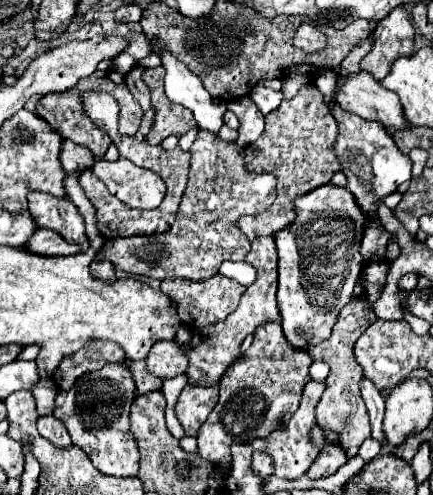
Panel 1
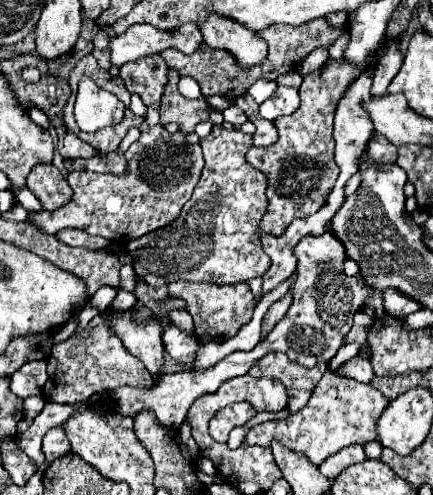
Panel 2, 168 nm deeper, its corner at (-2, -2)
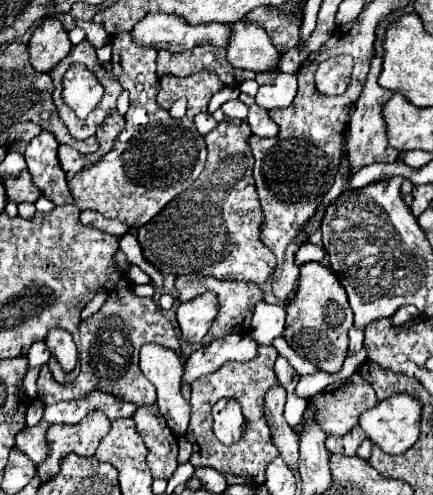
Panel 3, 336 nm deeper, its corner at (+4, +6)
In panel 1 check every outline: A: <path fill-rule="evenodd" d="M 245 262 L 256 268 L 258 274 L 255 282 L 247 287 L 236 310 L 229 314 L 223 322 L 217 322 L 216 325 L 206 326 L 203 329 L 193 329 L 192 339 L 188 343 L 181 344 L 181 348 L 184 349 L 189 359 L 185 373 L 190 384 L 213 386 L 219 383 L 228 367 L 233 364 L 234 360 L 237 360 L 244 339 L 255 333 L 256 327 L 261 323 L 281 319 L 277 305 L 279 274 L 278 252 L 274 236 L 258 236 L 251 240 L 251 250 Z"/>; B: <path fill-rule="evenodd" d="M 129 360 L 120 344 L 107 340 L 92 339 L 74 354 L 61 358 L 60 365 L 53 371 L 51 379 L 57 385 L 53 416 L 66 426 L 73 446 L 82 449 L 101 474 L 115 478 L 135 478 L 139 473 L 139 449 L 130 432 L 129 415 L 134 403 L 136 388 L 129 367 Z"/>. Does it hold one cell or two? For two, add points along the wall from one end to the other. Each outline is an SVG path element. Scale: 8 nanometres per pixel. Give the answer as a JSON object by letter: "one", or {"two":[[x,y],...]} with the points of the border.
{"A":"one","B":{"two":[[127,364],[105,364],[99,369],[84,373],[74,382],[70,389],[58,390]]}}

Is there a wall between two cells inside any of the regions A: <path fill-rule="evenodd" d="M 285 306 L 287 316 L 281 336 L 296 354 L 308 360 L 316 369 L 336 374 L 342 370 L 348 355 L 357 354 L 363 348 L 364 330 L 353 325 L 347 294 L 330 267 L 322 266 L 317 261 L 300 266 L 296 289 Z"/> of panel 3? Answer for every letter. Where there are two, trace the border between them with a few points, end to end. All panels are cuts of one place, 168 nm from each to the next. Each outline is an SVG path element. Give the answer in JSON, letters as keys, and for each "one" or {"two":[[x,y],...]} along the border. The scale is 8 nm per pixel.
{"A":{"two":[[353,325],[348,330],[347,355]]}}

